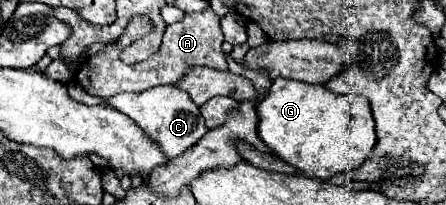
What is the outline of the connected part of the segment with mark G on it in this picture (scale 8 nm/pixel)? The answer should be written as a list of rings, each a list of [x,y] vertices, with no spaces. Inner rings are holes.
[[[276,78],[268,94],[256,104],[256,114],[258,136],[266,148],[310,178],[330,180],[336,174],[356,170],[376,146],[370,102],[364,96],[334,94],[322,84]]]

